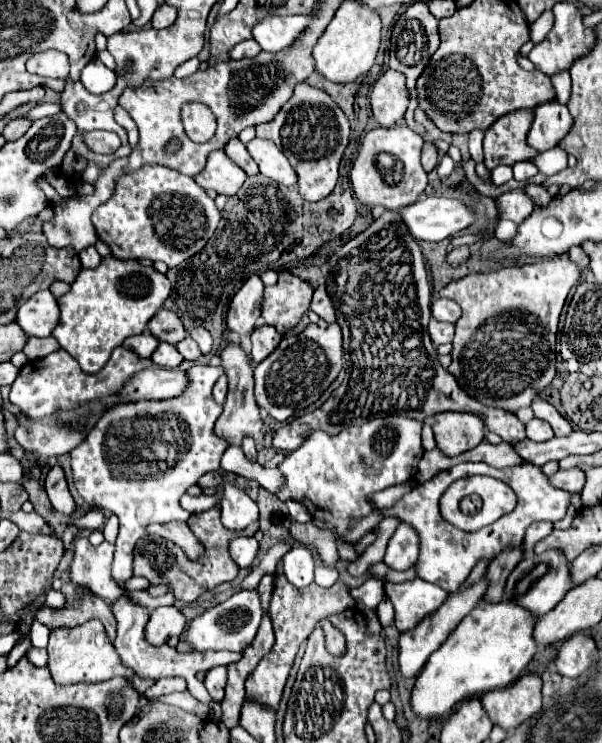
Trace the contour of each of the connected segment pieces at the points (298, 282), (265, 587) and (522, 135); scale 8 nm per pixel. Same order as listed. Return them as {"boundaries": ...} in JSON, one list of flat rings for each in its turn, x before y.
{"boundaries":[[[280,273,278,283,264,289,262,319,264,323,276,327,280,335,286,335,308,311,310,299,312,287,306,281,292,273]],[[264,575,260,585,260,597,262,597,262,607,264,607,264,613,268,613,268,603,270,603,270,597,272,597,272,589,274,589,274,575]],[[514,111,500,117,486,129,484,161,488,169,498,165,514,165,518,161,532,161,536,157,534,149,526,143,526,133,532,121,534,111]]]}

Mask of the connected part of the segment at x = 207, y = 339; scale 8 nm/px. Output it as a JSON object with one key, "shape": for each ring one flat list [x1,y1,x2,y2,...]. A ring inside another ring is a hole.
{"shape":[[194,327,194,329,190,331,190,335,192,335,194,341,200,345,202,355,206,355,206,353,212,351,212,335,208,333,206,327]]}

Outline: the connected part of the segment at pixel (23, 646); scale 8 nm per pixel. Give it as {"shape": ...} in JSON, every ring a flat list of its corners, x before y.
{"shape":[[24,637,22,643,18,643,10,653,8,653,8,667,14,667,26,653,26,649,30,649,30,641]]}

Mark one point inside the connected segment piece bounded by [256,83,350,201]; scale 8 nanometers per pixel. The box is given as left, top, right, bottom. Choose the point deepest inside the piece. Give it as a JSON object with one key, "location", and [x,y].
{"location":[311,130]}

